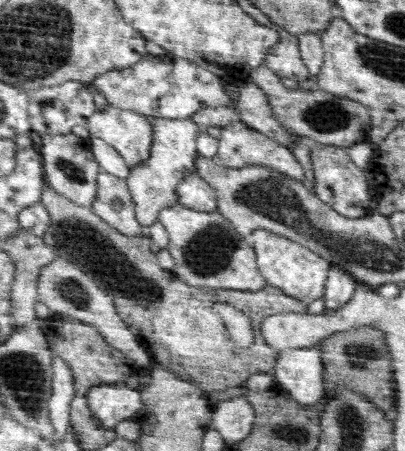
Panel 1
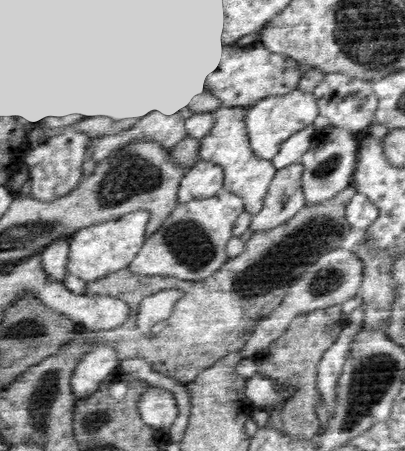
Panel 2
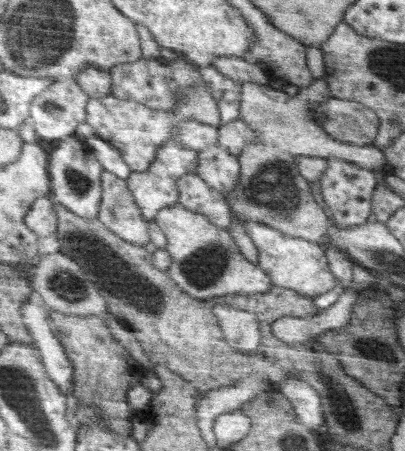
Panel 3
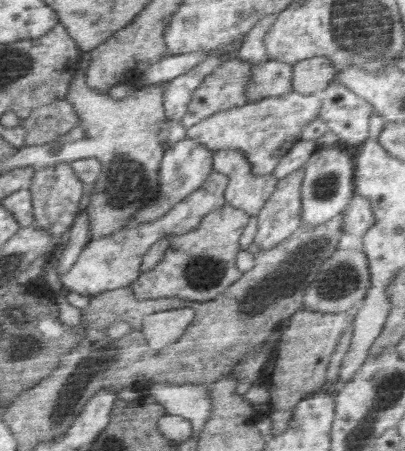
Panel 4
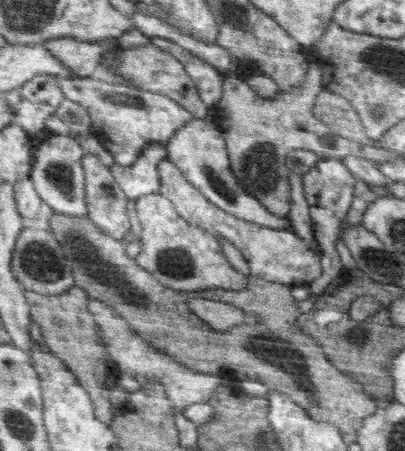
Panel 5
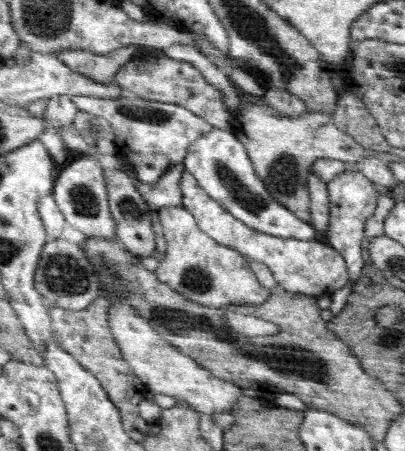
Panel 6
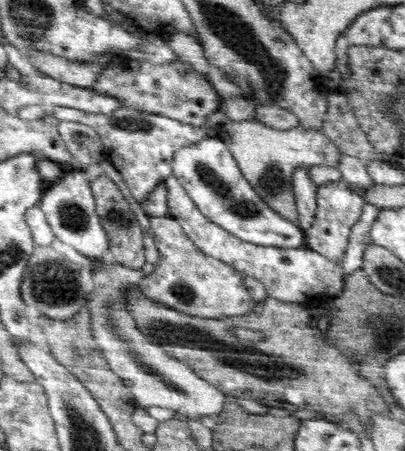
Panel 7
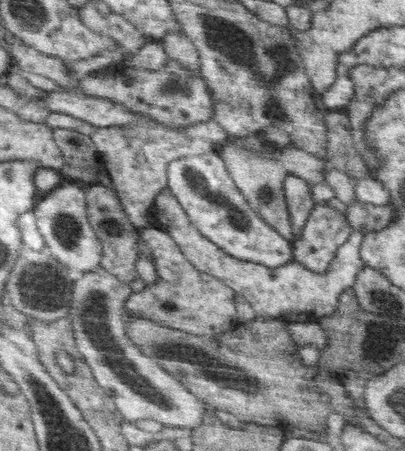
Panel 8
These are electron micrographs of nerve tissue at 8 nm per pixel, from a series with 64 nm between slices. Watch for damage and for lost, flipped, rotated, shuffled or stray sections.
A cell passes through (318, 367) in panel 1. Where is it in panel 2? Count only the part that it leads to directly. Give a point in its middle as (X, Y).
(98, 362)

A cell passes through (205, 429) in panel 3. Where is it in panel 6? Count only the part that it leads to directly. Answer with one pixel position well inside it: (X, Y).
(166, 372)

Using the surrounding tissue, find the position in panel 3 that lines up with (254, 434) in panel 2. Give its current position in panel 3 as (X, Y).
(135, 445)

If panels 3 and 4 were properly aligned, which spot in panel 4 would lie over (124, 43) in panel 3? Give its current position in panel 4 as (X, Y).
(280, 43)

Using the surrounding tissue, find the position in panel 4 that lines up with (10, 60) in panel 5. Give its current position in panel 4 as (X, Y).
(376, 77)

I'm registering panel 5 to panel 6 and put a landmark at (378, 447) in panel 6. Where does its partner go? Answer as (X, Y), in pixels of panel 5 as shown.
(349, 440)

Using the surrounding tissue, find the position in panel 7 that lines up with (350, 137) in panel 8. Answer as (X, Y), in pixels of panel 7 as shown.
(355, 117)

